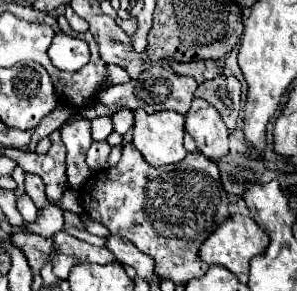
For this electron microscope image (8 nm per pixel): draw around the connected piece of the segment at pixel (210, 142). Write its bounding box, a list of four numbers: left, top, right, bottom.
[185,98,229,160]

